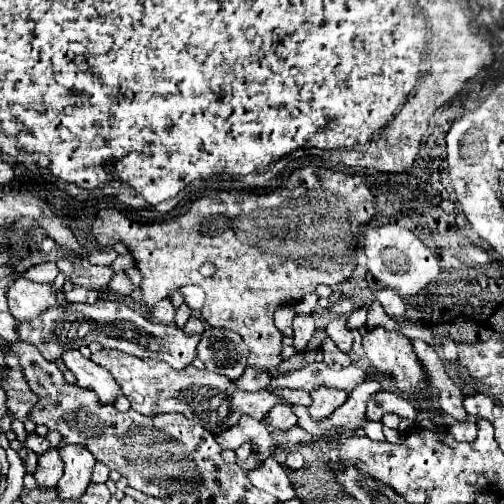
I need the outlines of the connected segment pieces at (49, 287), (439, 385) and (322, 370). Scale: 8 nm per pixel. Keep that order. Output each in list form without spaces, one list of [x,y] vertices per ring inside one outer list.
[[[59,273],[58,278],[52,283],[35,283],[29,279],[17,279],[7,293],[11,315],[21,323],[29,323],[39,313],[51,307],[59,307],[55,290],[62,288],[64,282],[65,276],[62,273]]]
[[[413,339],[413,347],[415,347],[415,353],[419,355],[419,359],[423,361],[423,367],[427,369],[431,389],[437,395],[437,407],[441,411],[445,411],[447,415],[451,415],[453,419],[465,421],[467,411],[463,407],[465,395],[461,391],[461,385],[447,377],[443,361],[439,359],[439,355],[433,351],[433,347],[429,343],[425,343],[421,339]]]
[[[309,363],[309,365],[303,365],[301,369],[271,377],[269,385],[271,385],[271,389],[305,389],[309,393],[319,387],[351,391],[365,379],[367,379],[367,375],[353,363],[349,367]]]

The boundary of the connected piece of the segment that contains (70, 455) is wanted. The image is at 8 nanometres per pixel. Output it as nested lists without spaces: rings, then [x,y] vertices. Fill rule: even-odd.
[[[63,445],[59,455],[63,459],[65,473],[57,485],[57,495],[59,499],[79,499],[91,483],[95,457],[87,451],[87,447],[79,445]]]

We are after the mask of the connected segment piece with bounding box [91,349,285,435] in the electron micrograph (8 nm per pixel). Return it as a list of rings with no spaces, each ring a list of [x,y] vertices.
[[[103,349],[99,353],[93,353],[91,361],[105,367],[113,375],[113,379],[123,387],[123,395],[131,401],[131,407],[137,413],[163,415],[177,411],[183,413],[187,419],[199,423],[213,435],[237,425],[241,415],[263,419],[271,411],[271,407],[285,403],[271,389],[259,389],[253,393],[243,391],[235,387],[235,383],[229,381],[227,377],[215,375],[211,371],[199,371],[195,367],[175,371],[167,363],[155,359],[139,359],[135,355],[115,349]]]

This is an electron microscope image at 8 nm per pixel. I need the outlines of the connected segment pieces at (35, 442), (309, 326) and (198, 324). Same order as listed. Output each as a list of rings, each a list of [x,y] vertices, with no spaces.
[[[29,435],[27,437],[27,441],[25,441],[25,445],[31,449],[31,451],[35,451],[37,455],[41,455],[43,451],[47,451],[47,447],[49,447],[49,441],[45,439],[45,437],[39,437],[39,435]]]
[[[296,314],[293,320],[293,329],[295,329],[295,335],[293,335],[295,349],[305,351],[309,339],[313,337],[316,331],[315,322],[311,314]]]
[[[191,315],[189,317],[189,321],[187,321],[187,325],[183,327],[183,331],[187,333],[187,335],[201,335],[201,331],[205,329],[205,325],[203,325],[203,321],[199,319],[199,317],[195,317],[195,315]]]

